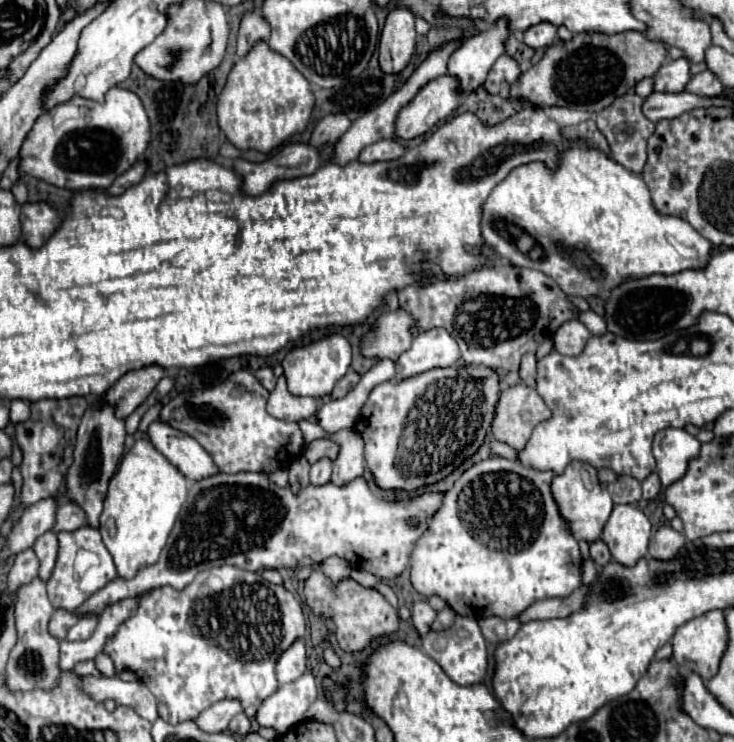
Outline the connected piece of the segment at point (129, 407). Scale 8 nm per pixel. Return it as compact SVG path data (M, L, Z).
M148 365L138 371L130 371L106 391L104 399L118 407L118 417L128 417L156 389L164 375L166 371L160 365Z

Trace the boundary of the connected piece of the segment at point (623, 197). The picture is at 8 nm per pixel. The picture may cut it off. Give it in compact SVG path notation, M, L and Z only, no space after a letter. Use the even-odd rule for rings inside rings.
M572 141L560 155L558 155L558 163L554 169L550 169L546 163L542 161L532 161L532 163L526 163L526 165L520 165L520 167L514 167L510 171L510 175L506 177L504 183L496 185L492 189L492 193L488 195L488 199L484 201L482 205L482 223L480 223L480 229L482 229L482 237L486 243L494 245L494 249L504 257L508 259L512 265L516 267L528 267L528 269L538 269L542 273L546 273L548 277L554 277L554 281L558 281L560 289L566 293L566 295L578 295L578 297L588 297L588 295L596 295L602 291L608 291L608 289L614 289L618 287L624 279L628 277L646 277L646 275L652 275L652 273L662 273L662 275L672 275L672 273L678 273L678 271L684 271L684 269L700 269L708 263L710 259L710 253L712 253L712 245L710 241L706 241L692 225L686 225L686 221L682 221L680 217L666 217L666 215L660 215L652 201L650 201L650 191L644 183L644 179L632 171L628 171L626 167L622 167L618 161L614 161L610 155L606 155L602 149L598 147L592 147L590 143L578 143L578 141ZM678 243L686 247L686 253L680 255L678 253Z

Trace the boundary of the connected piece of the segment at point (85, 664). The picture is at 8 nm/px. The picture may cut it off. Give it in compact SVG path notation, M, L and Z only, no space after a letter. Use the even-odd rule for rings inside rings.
M82 661L82 663L74 665L74 673L78 673L80 677L86 677L86 675L96 675L96 677L100 677L100 675L102 675L102 673L94 667L94 661Z

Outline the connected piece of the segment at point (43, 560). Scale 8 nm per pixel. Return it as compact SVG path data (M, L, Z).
M46 531L44 535L40 535L36 539L36 543L32 545L32 549L34 549L34 553L40 559L38 577L42 577L46 581L50 577L52 569L54 569L56 555L58 555L58 539L56 539L56 533L54 531Z

